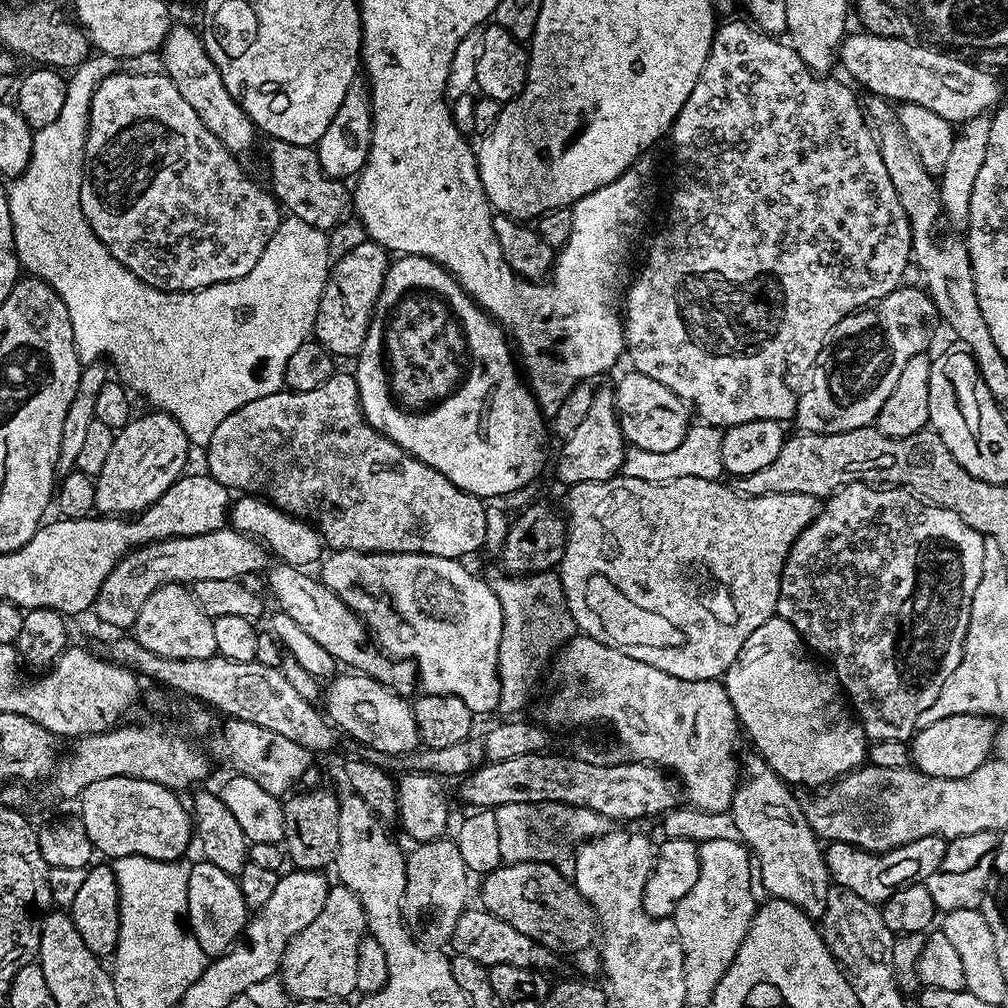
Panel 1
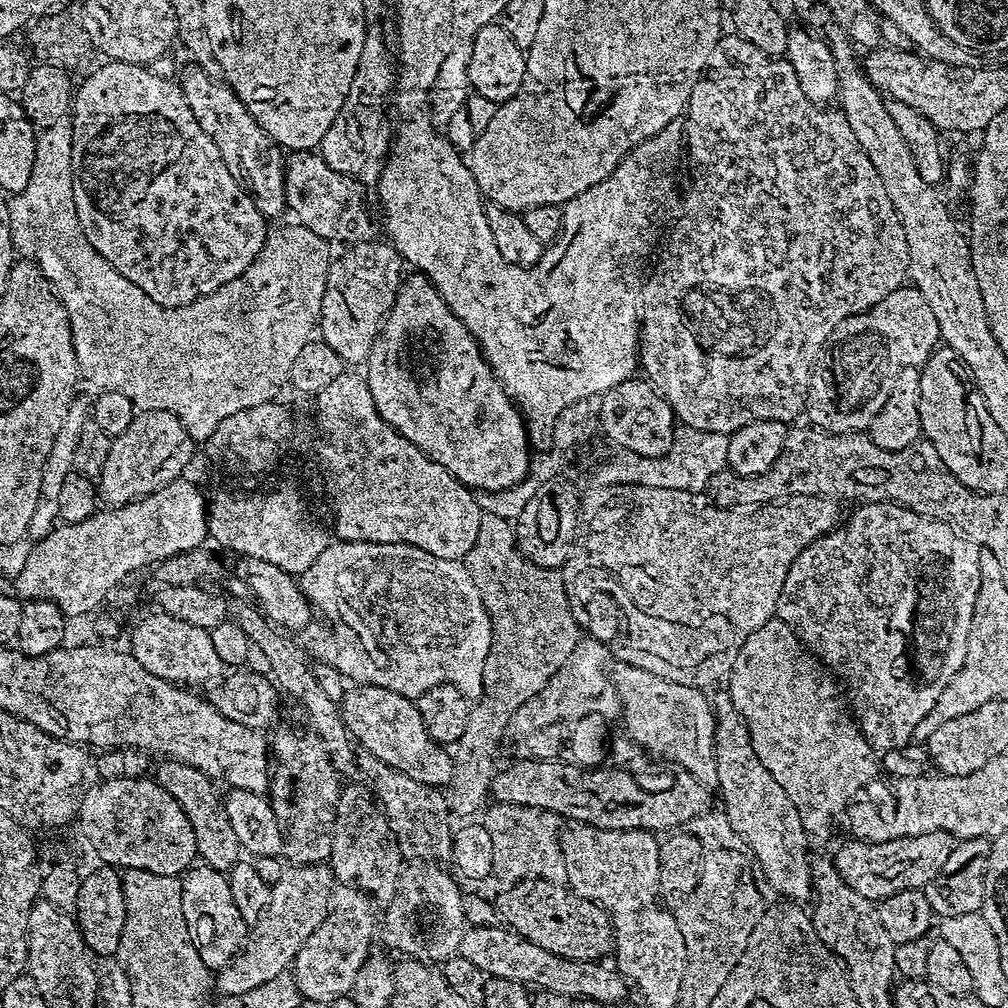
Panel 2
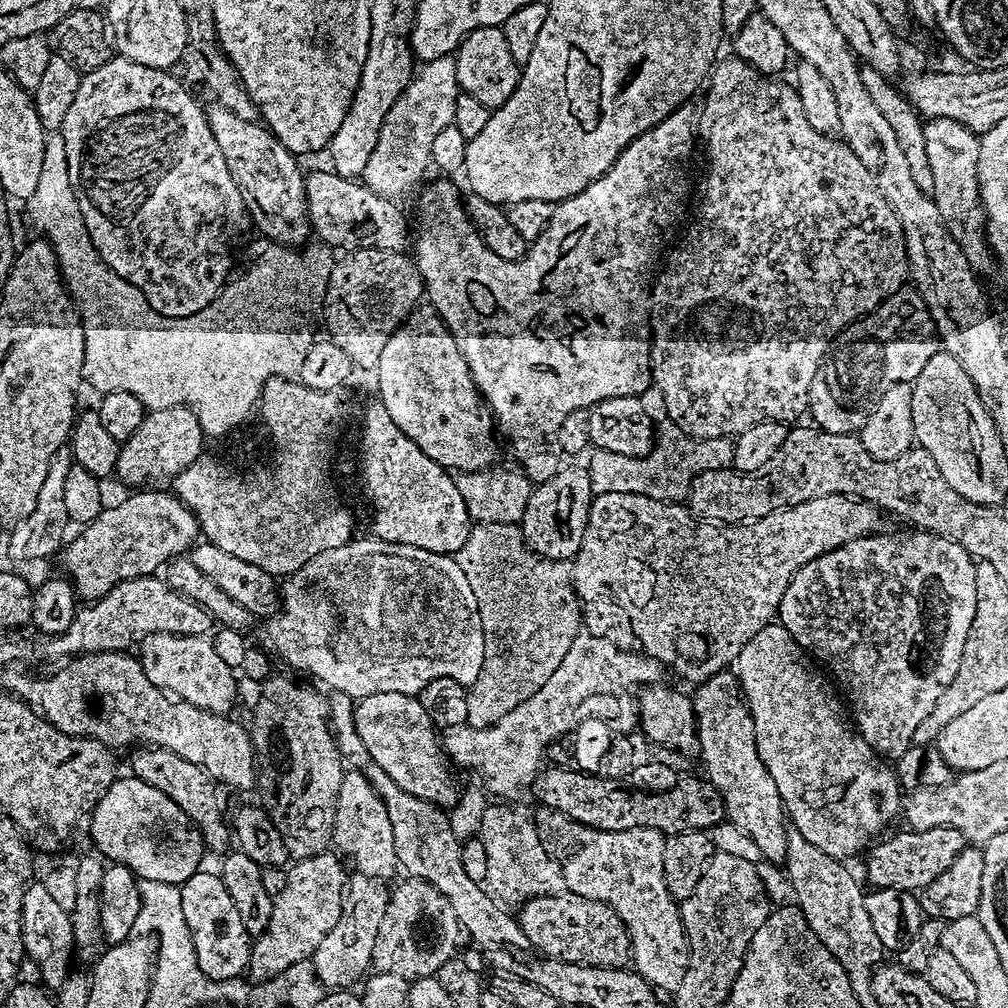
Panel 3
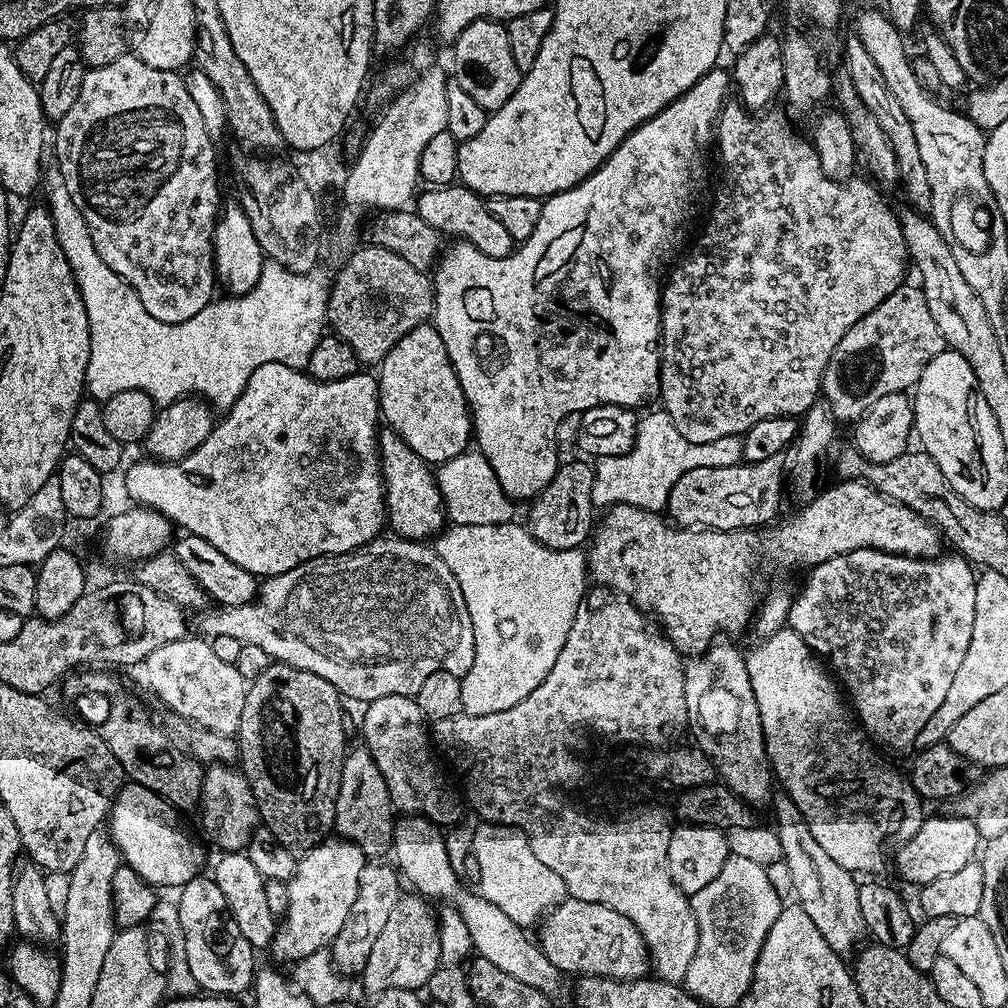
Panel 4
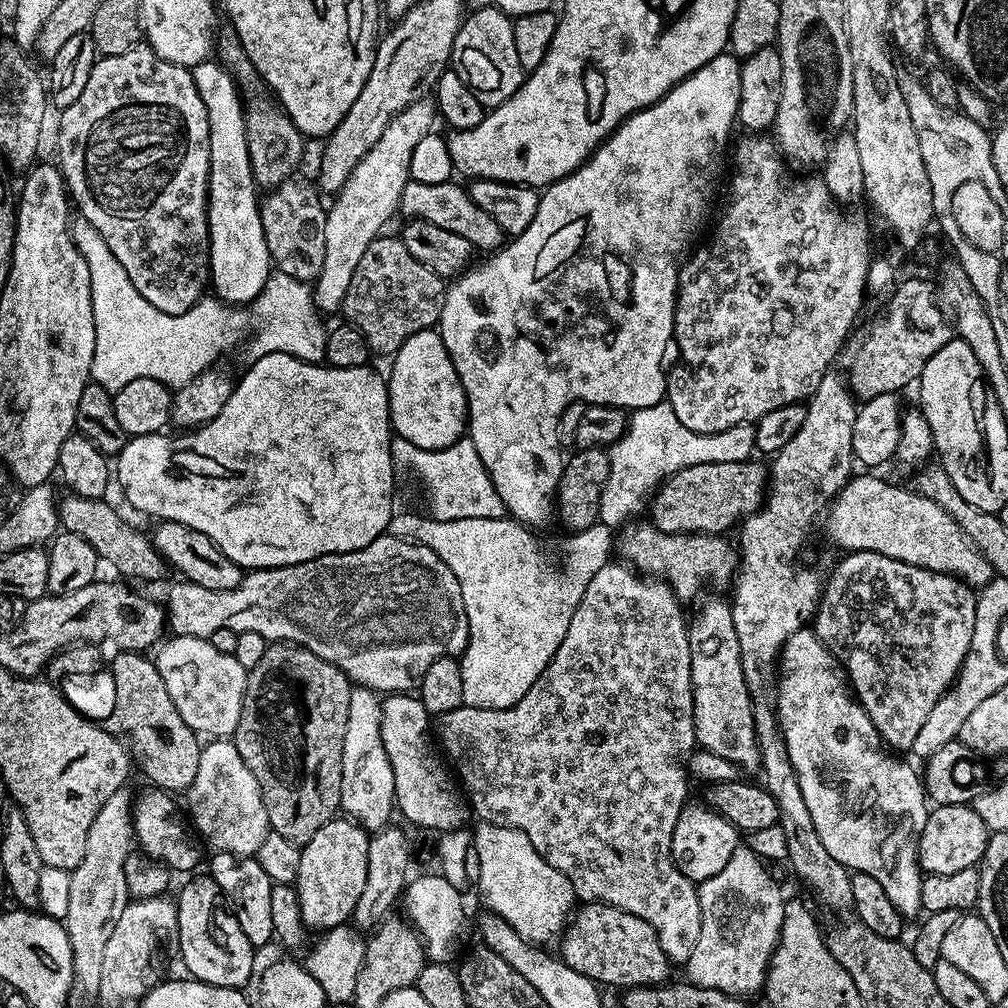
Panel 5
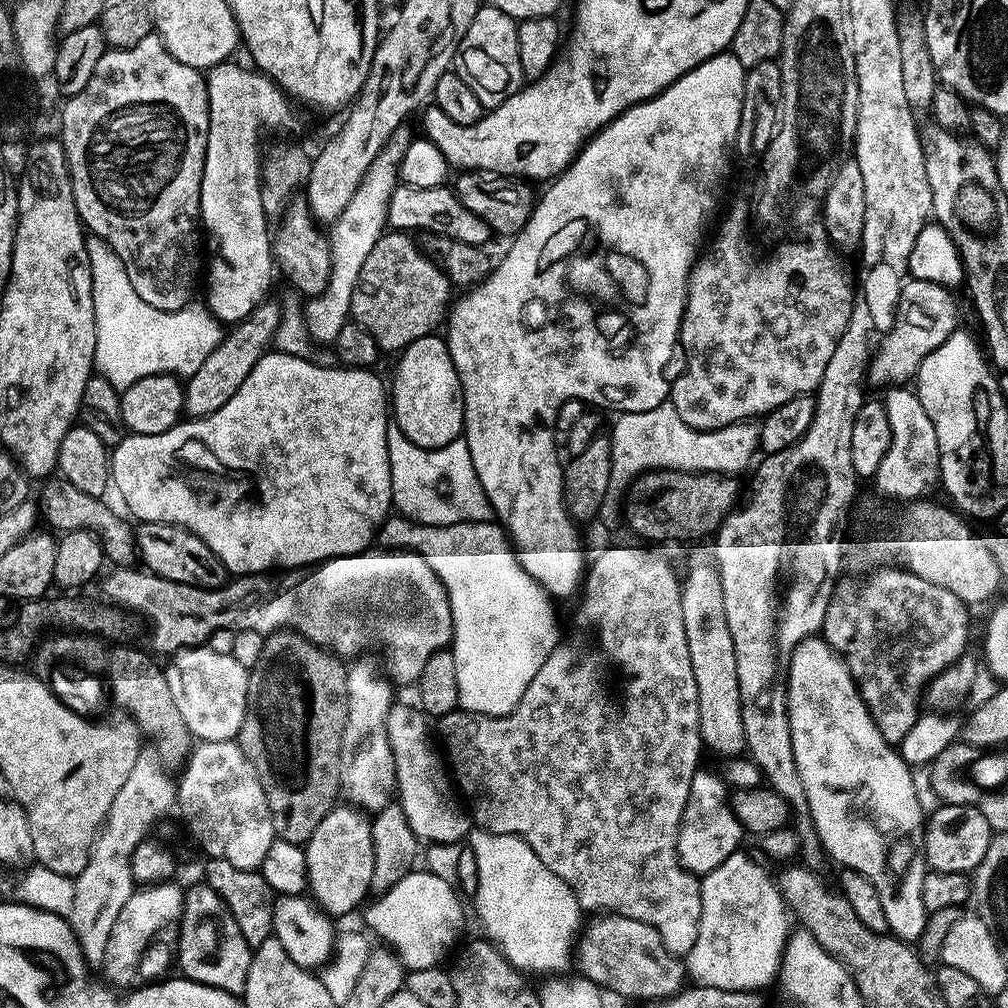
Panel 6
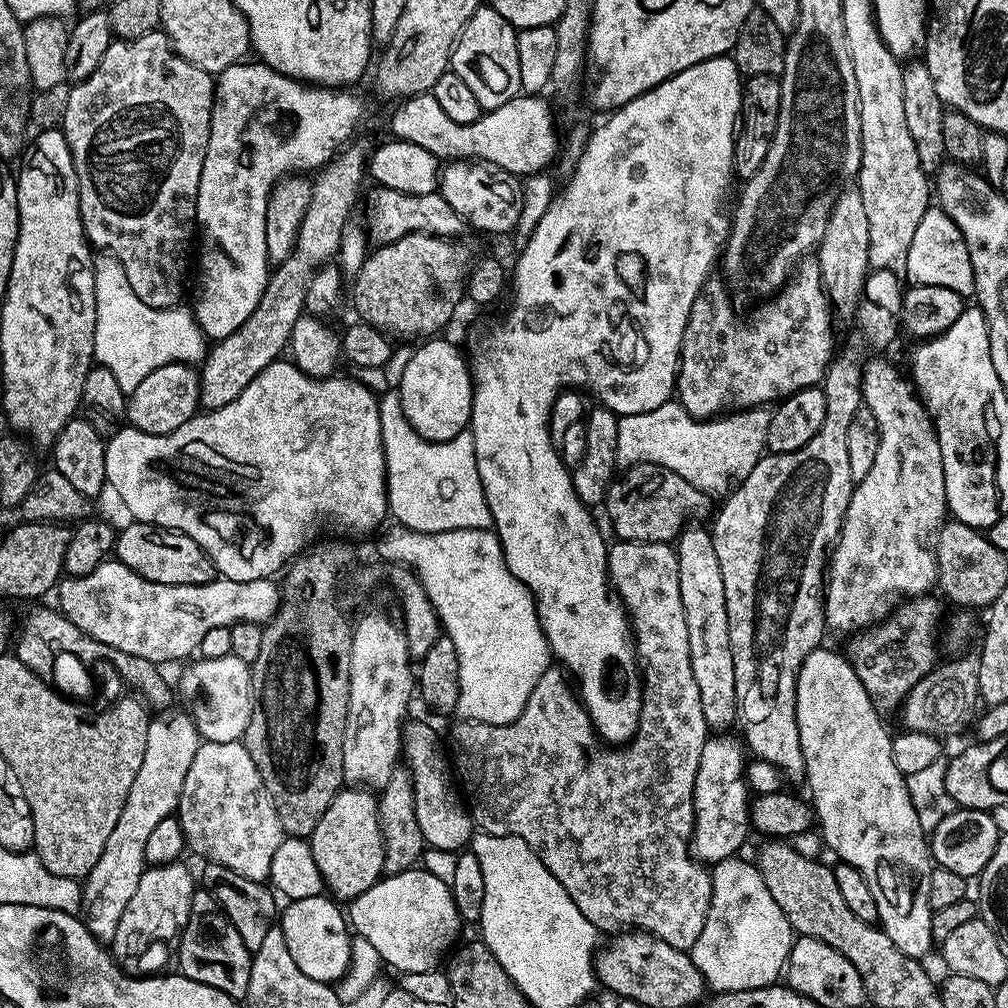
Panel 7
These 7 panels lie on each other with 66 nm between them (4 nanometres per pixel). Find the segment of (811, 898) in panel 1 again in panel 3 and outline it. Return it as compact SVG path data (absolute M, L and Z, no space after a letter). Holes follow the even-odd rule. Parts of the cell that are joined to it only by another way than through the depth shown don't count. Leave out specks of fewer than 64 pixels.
M735 671L719 672L695 685L691 698L692 709L696 711L698 756L704 759L707 780L722 794L727 819L758 844L765 861L783 865L790 824L778 786L774 786L770 770L766 770L762 758L758 758L754 718L744 701Z

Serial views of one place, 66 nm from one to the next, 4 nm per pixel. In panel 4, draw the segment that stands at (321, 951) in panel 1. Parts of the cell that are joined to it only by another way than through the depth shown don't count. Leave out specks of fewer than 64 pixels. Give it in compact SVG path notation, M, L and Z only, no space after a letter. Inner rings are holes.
M391 863L376 864L367 869L360 878L358 894L354 898L354 906L350 906L350 914L346 914L346 922L342 922L342 930L332 939L330 953L335 971L348 978L359 977L366 966L366 958L370 958L370 950L378 934L386 926L390 918L390 910L400 900L402 895L401 877Z

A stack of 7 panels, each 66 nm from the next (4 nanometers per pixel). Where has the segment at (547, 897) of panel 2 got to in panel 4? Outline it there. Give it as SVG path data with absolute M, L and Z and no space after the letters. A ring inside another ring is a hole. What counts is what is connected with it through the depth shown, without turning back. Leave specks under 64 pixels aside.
M566 898L543 917L539 928L540 950L562 974L576 972L577 977L609 976L615 980L638 980L649 975L648 948L634 922L596 900Z

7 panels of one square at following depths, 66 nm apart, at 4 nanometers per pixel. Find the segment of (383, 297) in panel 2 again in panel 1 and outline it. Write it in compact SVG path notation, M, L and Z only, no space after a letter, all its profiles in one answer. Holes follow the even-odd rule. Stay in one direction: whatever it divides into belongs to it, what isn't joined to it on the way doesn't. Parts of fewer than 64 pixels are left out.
M363 242L356 244L340 261L331 265L328 281L314 318L316 324L315 343L322 345L333 357L360 354L360 347L366 336L368 322L372 317L373 306L382 290L382 282L388 273L389 253L381 244Z

